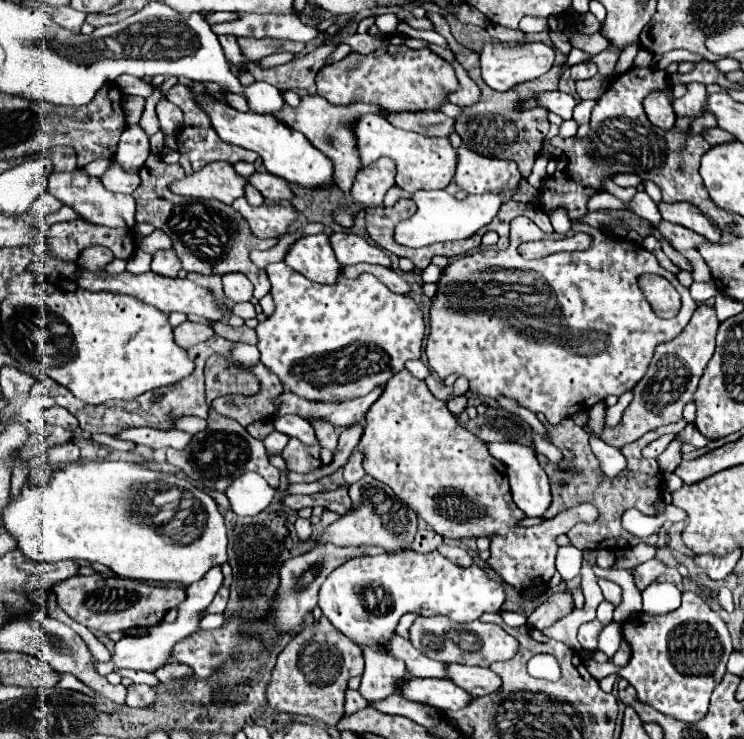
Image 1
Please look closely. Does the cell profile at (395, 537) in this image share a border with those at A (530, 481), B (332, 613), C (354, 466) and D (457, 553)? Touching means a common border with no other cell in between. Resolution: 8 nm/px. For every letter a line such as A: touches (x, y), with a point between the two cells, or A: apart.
A: apart
B: touches (395, 553)
C: touches (357, 480)
D: apart

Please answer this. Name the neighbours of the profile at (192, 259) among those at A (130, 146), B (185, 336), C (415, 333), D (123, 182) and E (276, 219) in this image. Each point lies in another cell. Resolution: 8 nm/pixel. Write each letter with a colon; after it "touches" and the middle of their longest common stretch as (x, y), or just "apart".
A: touches (145, 161)
B: apart
C: touches (268, 280)
D: touches (140, 181)
E: touches (250, 225)

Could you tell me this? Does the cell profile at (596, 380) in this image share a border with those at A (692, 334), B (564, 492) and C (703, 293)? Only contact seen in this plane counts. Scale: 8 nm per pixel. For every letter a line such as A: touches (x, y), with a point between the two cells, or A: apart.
A: touches (664, 343)
B: touches (551, 422)
C: touches (692, 296)

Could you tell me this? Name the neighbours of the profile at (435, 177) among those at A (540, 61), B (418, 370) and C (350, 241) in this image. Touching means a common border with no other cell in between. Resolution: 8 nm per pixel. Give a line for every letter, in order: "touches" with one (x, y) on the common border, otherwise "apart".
A: apart
B: apart
C: apart

